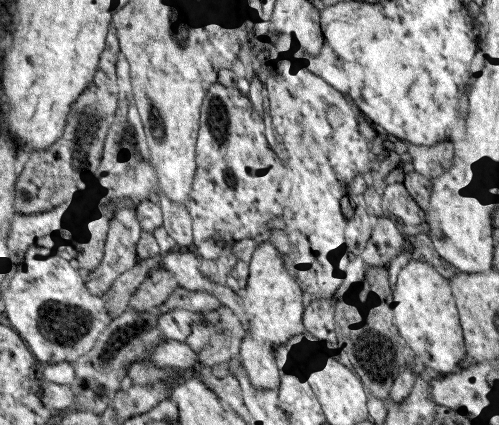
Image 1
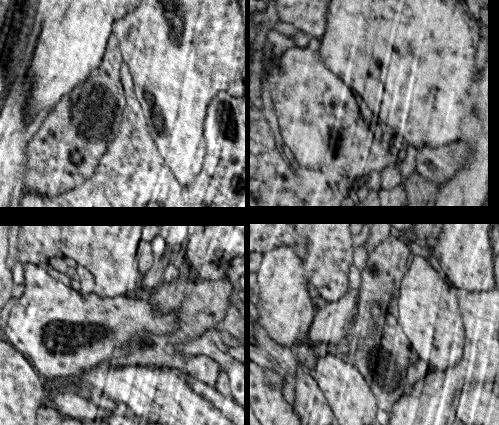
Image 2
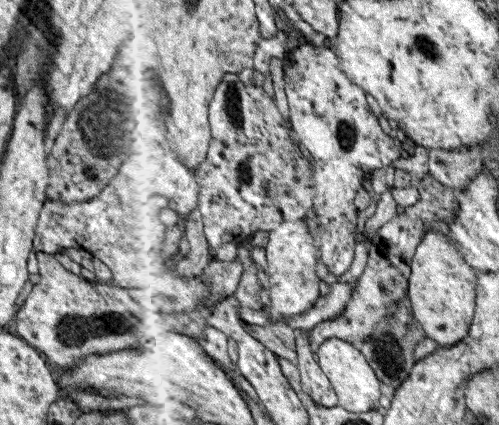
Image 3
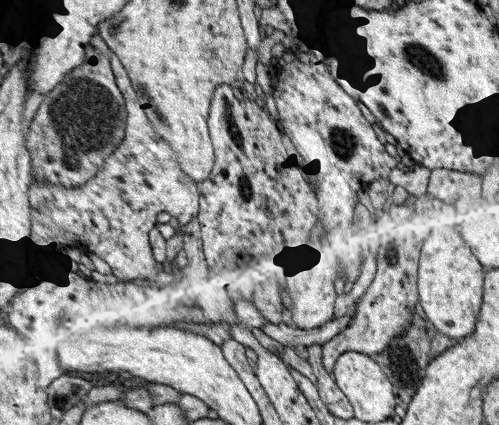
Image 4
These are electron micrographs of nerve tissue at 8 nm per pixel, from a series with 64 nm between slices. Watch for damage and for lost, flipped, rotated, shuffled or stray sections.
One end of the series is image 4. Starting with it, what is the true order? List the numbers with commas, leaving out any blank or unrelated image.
4, 3, 2, 1

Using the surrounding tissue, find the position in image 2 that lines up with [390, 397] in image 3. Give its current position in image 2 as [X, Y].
[390, 414]

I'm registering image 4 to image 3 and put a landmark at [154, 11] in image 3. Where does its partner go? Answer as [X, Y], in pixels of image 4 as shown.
[134, 21]

